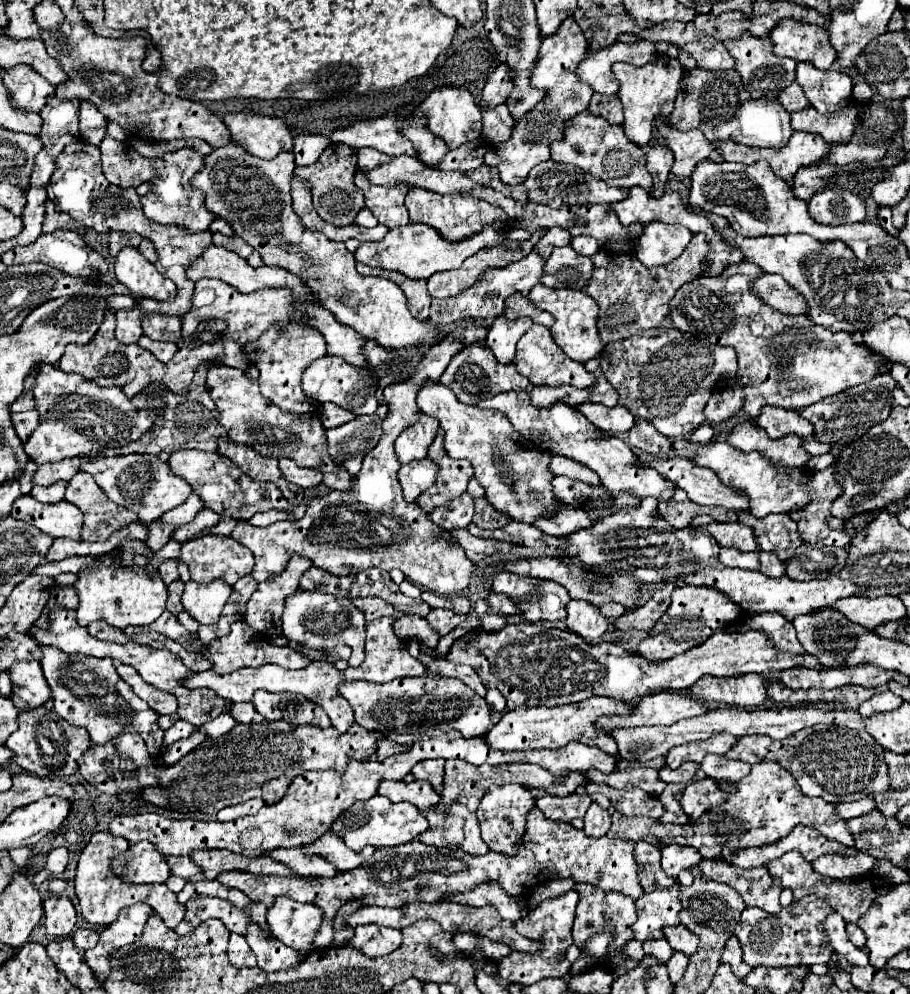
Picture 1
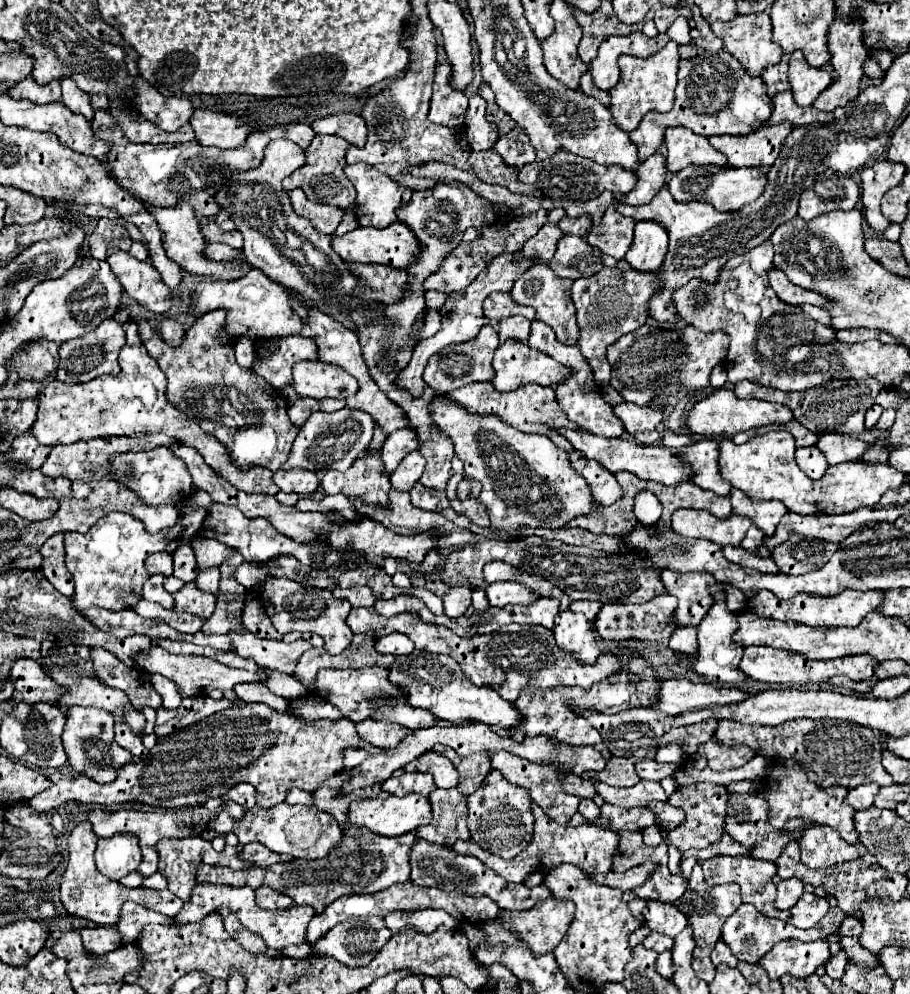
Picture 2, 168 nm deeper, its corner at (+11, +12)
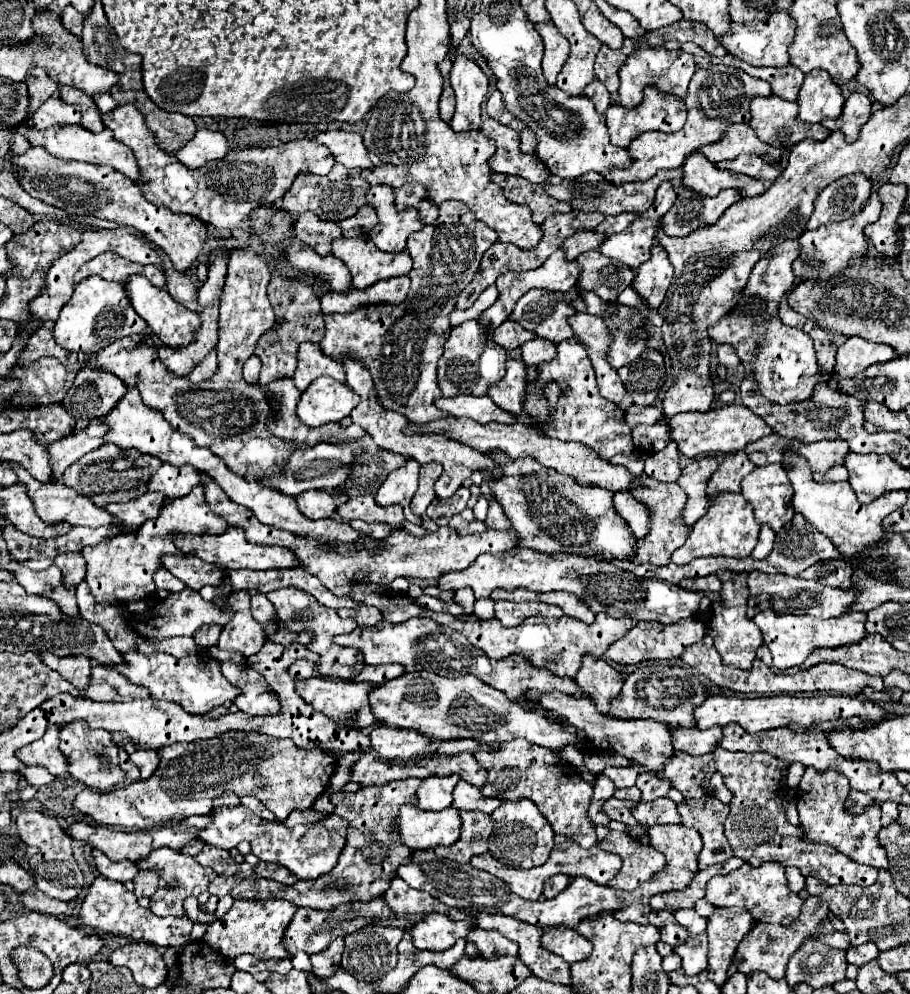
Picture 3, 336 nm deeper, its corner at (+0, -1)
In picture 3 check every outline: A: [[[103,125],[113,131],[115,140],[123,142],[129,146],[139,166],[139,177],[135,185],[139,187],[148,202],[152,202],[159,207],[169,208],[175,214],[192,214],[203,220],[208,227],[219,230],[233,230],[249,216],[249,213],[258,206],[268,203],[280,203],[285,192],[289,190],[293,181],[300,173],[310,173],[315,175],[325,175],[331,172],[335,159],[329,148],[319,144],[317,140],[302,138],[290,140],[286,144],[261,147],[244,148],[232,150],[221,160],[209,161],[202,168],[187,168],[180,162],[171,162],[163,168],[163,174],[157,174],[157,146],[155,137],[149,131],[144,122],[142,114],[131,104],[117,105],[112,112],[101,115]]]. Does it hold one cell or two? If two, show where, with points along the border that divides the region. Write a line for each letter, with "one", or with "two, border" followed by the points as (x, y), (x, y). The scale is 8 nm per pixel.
A: one

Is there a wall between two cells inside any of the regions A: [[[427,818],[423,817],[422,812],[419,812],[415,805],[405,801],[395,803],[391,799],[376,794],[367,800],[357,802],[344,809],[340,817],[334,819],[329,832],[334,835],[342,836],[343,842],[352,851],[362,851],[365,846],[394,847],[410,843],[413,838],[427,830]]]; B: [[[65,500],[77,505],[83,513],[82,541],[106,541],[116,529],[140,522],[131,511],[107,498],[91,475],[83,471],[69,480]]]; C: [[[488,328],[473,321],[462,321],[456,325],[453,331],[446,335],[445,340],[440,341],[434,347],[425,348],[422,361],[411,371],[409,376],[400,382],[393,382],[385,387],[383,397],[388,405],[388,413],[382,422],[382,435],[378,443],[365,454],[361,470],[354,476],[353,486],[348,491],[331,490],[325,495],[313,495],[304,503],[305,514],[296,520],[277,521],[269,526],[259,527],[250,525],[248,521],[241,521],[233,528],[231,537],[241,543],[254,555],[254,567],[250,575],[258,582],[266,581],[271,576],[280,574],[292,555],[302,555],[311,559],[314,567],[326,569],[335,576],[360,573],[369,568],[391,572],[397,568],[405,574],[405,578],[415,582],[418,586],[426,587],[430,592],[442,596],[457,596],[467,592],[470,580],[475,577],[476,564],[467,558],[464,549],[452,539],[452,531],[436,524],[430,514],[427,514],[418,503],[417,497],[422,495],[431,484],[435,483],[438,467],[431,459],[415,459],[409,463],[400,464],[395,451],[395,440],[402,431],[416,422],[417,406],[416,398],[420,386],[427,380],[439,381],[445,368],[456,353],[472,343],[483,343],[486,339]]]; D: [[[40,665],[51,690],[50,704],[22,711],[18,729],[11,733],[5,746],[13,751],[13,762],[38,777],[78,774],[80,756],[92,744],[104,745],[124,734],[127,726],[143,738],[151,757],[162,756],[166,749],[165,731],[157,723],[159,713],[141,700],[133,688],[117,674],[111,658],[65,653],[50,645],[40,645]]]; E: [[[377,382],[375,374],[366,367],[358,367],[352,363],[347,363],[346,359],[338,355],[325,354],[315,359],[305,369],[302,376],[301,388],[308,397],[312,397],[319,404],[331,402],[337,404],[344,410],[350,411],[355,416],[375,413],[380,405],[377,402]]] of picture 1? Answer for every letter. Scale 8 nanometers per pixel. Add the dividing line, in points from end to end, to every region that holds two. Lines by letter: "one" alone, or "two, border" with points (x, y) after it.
A: one
B: one
C: two, border (400, 464), (397, 478), (402, 495), (408, 501), (415, 501)
D: two, border (50, 703), (54, 710), (66, 721), (75, 726), (82, 726), (92, 743)
E: one

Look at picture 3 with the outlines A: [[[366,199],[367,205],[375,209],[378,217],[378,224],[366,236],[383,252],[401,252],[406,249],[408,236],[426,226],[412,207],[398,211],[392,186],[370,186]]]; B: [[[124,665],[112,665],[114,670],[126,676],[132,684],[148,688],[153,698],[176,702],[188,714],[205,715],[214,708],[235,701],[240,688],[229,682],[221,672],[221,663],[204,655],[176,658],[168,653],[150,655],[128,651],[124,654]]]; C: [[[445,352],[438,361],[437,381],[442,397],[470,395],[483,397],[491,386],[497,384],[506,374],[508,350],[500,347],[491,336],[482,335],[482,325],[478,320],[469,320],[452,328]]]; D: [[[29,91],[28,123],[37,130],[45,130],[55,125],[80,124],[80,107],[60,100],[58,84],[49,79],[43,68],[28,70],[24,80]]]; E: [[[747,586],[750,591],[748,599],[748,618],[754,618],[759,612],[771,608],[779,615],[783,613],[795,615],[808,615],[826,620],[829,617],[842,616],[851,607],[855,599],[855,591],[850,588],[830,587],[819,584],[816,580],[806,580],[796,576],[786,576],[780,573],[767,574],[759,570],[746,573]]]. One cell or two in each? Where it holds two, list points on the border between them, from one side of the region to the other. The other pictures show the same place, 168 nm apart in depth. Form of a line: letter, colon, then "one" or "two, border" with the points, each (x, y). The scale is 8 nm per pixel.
A: one
B: one
C: one
D: two, border (58, 92), (56, 91), (48, 96), (32, 112), (29, 117), (29, 123)
E: one

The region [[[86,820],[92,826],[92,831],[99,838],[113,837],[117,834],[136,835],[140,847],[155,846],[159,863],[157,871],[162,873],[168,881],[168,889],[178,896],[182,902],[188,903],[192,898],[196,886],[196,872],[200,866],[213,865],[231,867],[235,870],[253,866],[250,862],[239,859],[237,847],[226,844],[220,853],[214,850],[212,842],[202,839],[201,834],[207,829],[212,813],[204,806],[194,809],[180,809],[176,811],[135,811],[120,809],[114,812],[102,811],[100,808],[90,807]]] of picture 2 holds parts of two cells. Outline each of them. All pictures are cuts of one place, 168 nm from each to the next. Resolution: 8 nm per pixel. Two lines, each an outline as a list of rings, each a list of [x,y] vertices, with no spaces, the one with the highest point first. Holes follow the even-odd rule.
[[[204,806],[194,807],[194,809],[180,809],[176,811],[135,811],[132,809],[120,809],[114,812],[102,811],[100,808],[90,807],[86,820],[92,826],[92,831],[99,838],[113,837],[117,834],[136,835],[140,847],[153,847],[165,838],[188,838],[199,837],[207,829],[212,813]]]
[[[202,836],[161,839],[159,843],[155,844],[155,848],[159,856],[157,871],[166,877],[170,892],[178,896],[184,903],[188,903],[192,898],[192,892],[196,886],[196,872],[199,871],[200,866],[225,866],[235,870],[253,866],[252,863],[239,859],[237,847],[226,844],[224,850],[219,853],[212,847],[212,842],[205,841]]]

